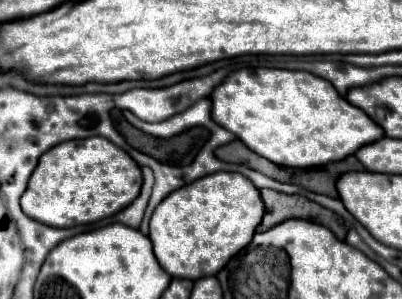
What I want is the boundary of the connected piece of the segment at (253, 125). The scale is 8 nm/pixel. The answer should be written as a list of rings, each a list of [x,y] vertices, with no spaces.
[[[238,69],[232,71],[210,95],[212,99],[212,119],[224,129],[232,131],[246,147],[254,153],[266,157],[268,161],[282,167],[316,169],[328,163],[336,163],[354,155],[360,147],[380,141],[384,137],[382,127],[378,127],[362,109],[350,105],[336,89],[322,77],[308,71],[288,71],[288,69]]]

